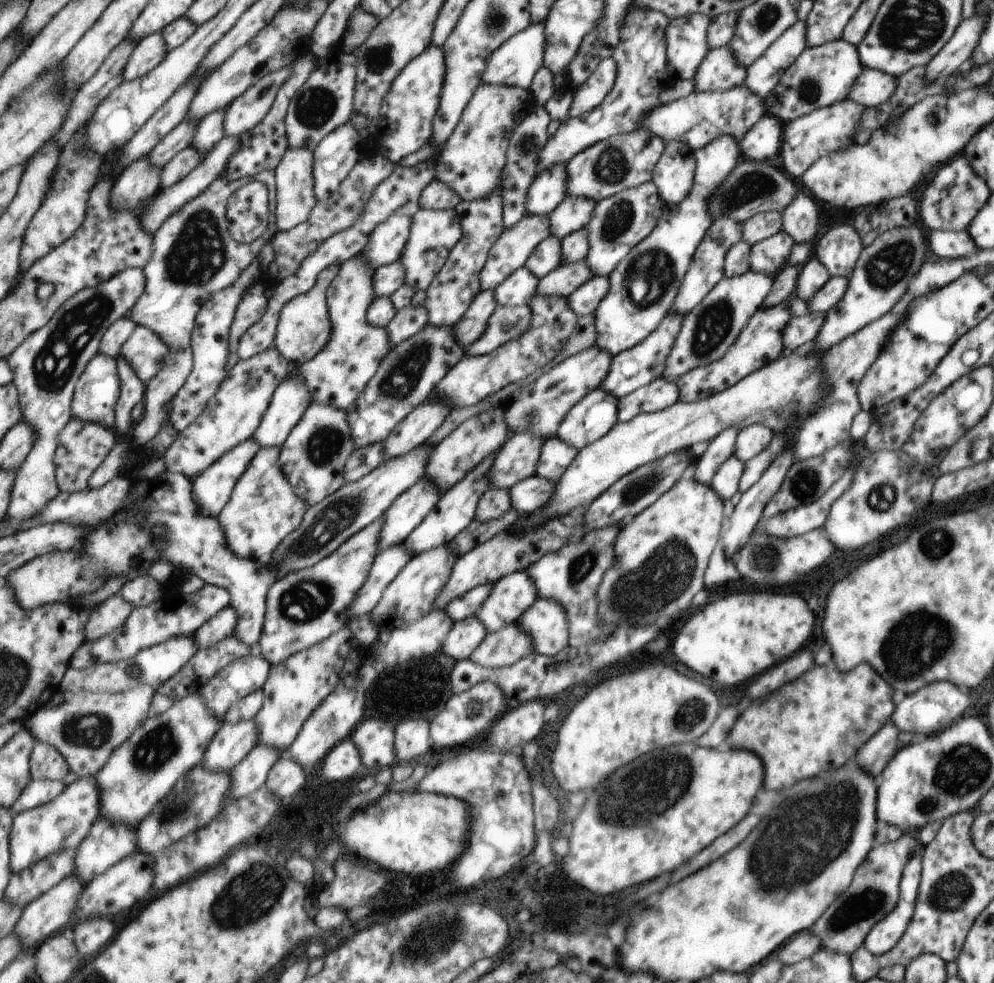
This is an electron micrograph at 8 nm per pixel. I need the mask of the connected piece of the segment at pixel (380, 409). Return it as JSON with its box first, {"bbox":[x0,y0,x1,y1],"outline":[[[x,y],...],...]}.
{"bbox":[348,324,463,449],"outline":[[[429,324],[417,335],[391,348],[378,365],[378,371],[367,384],[367,388],[348,411],[355,449],[385,441],[389,432],[405,416],[423,404],[437,382],[462,358],[463,351],[454,340],[452,328],[433,327]]]}

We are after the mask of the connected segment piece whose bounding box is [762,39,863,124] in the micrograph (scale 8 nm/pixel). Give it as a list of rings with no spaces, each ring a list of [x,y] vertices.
[[[838,39],[817,47],[806,47],[763,100],[765,114],[778,117],[785,124],[819,108],[839,103],[846,99],[862,70],[856,46],[849,41]]]

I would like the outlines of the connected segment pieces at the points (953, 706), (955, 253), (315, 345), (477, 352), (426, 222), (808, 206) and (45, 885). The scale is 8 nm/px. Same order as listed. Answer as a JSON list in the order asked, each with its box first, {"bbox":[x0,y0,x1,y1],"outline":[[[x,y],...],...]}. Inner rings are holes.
[{"bbox":[891,681,969,737],"outline":[[[938,681],[919,688],[919,691],[906,694],[899,705],[895,706],[895,713],[891,716],[891,722],[898,731],[929,737],[949,727],[959,719],[967,706],[969,706],[969,698],[963,692],[959,692],[955,685],[948,681]]]},{"bbox":[927,229,978,259],"outline":[[[931,229],[927,234],[928,250],[937,257],[957,259],[974,254],[978,249],[966,231]]]},{"bbox":[274,265,340,365],"outline":[[[333,265],[321,272],[317,285],[305,295],[297,296],[282,310],[279,316],[274,348],[291,365],[303,365],[322,352],[329,343],[332,334],[332,323],[328,308],[328,291],[333,280],[340,274],[339,265]]]},{"bbox":[467,305,530,357],"outline":[[[497,305],[483,336],[467,350],[467,357],[487,355],[499,346],[521,337],[521,334],[529,329],[530,315],[528,305],[517,307]]]},{"bbox":[398,209,460,292],"outline":[[[419,209],[410,218],[410,222],[408,238],[398,262],[404,271],[404,284],[412,287],[414,292],[426,291],[433,281],[434,275],[443,267],[450,249],[459,241],[460,225],[453,209]]]},{"bbox":[781,192,822,244],"outline":[[[796,192],[794,199],[786,208],[781,212],[782,231],[790,235],[794,243],[807,243],[814,244],[816,238],[820,235],[819,226],[822,215],[819,213],[819,206],[813,202],[813,198]]]},{"bbox":[4,849,77,907],"outline":[[[66,849],[65,851],[60,851],[55,855],[46,857],[42,862],[31,866],[31,868],[27,868],[20,874],[13,874],[4,900],[7,903],[27,907],[35,900],[41,898],[41,896],[44,896],[47,892],[49,892],[49,890],[52,890],[55,886],[58,886],[61,882],[63,882],[63,880],[72,876],[75,868],[74,860],[76,850],[77,849]]]}]

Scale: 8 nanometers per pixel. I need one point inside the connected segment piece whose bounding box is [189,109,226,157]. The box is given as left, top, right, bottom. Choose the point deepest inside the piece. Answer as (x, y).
(210, 131)

